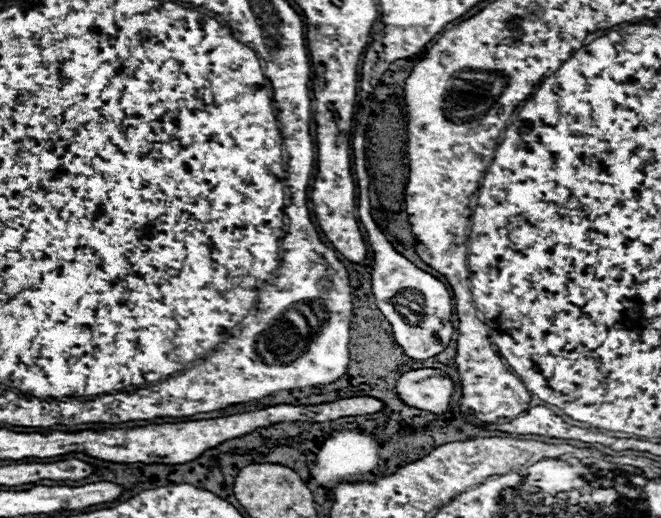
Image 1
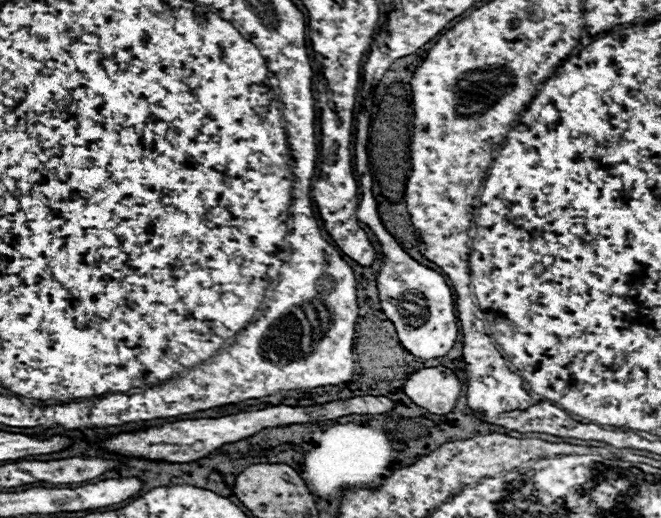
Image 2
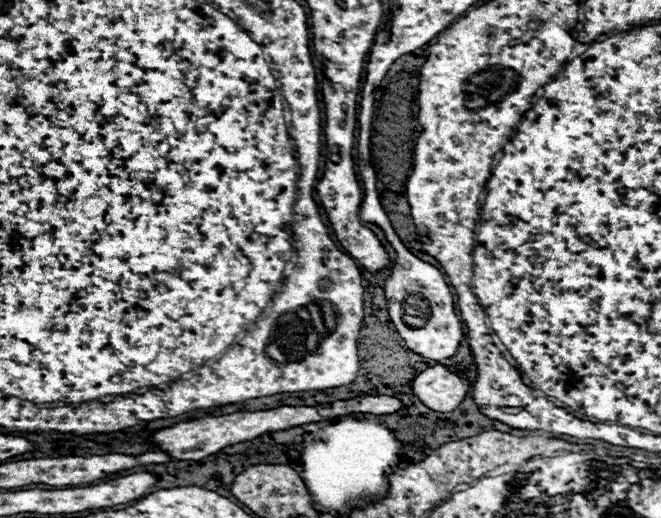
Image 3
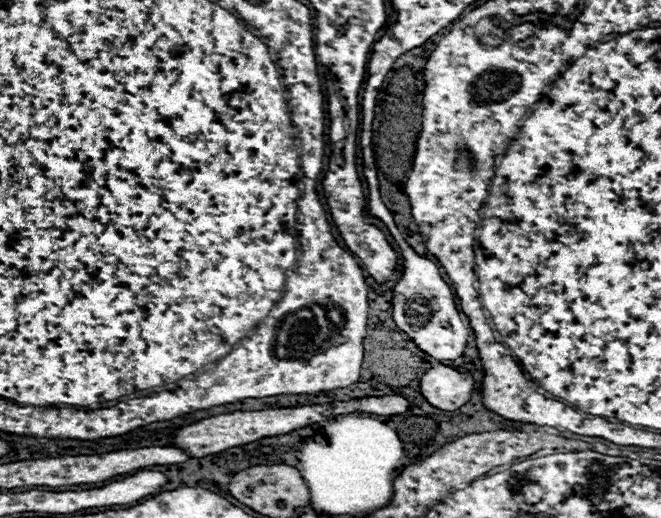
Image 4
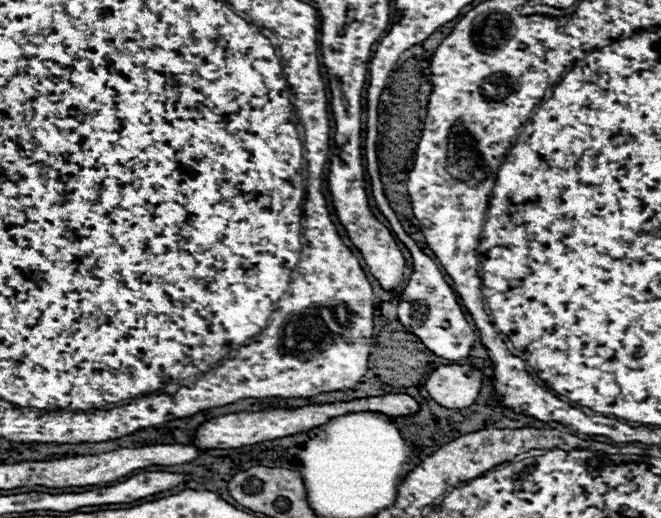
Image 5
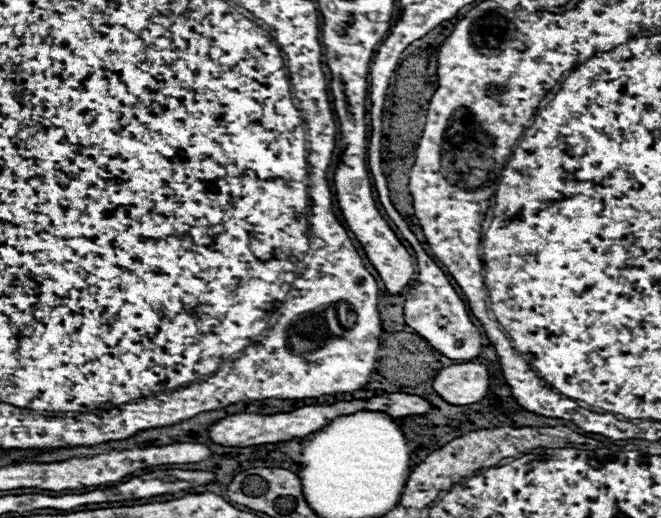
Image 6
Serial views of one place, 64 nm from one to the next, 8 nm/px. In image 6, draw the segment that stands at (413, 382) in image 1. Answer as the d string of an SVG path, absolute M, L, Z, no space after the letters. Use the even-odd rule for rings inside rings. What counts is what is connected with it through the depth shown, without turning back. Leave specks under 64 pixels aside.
M466 362L442 368L434 378L434 390L448 404L474 404L488 394L488 368L482 362Z

